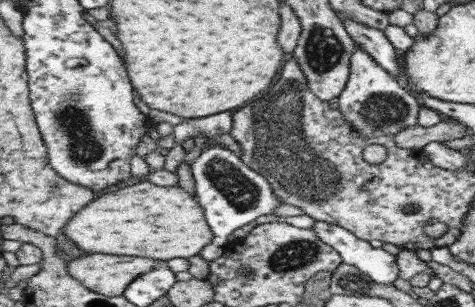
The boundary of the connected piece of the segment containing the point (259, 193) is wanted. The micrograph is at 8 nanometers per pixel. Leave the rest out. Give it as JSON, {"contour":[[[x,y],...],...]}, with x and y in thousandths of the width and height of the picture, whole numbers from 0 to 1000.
{"contour":[[[446,463],[432,479],[400,544],[411,590],[411,638],[429,674],[438,730],[453,756],[446,795],[438,795],[421,827],[440,857],[459,847],[472,827],[484,795],[484,762],[493,762],[501,743],[514,743],[547,704],[577,697],[577,681],[594,668],[573,599],[552,567],[524,547],[507,511],[463,469]]]}

